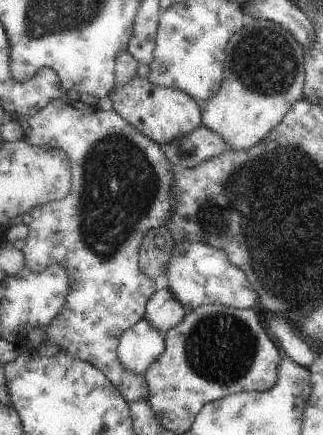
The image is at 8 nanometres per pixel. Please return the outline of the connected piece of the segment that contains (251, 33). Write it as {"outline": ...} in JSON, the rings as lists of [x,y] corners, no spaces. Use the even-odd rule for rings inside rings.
{"outline":[[[253,19],[251,23],[243,26],[227,42],[224,59],[224,78],[219,91],[212,95],[207,101],[201,103],[202,126],[208,127],[212,132],[220,135],[229,145],[229,150],[242,150],[250,148],[252,145],[263,141],[263,138],[273,129],[282,119],[285,113],[291,109],[291,106],[297,101],[303,99],[302,89],[304,88],[304,47],[288,32],[282,25],[277,25],[272,21]]]}

